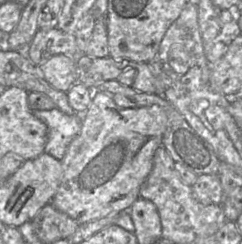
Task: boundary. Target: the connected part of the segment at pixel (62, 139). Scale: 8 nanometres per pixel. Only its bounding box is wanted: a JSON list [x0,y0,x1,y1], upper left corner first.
[32,107,81,160]

